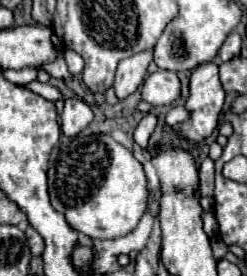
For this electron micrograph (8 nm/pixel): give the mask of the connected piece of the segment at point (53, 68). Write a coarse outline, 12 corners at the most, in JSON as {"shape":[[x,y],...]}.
{"shape":[[60,46],[56,60],[42,64],[54,78],[70,78]]}

